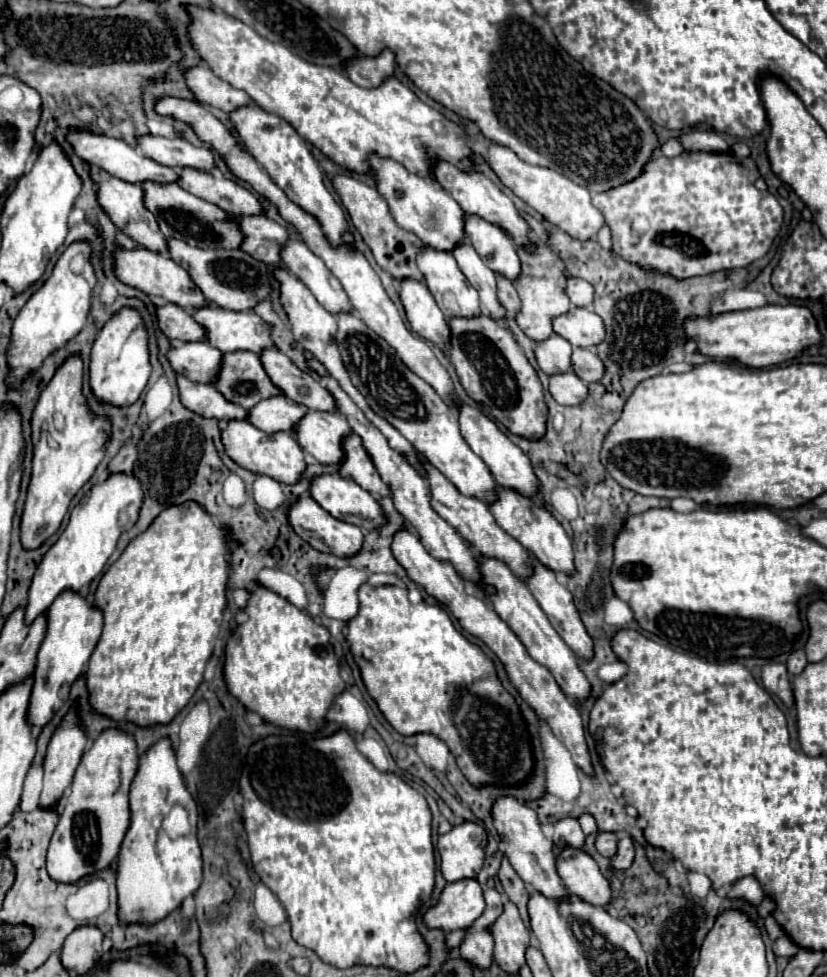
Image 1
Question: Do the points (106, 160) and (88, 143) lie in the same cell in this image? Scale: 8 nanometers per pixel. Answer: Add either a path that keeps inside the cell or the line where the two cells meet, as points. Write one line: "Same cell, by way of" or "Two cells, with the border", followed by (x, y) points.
Same cell, by way of (98, 149)

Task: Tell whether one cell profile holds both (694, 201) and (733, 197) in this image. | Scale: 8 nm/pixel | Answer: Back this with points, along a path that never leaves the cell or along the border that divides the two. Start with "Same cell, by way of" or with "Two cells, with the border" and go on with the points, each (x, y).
Same cell, by way of (735, 201)

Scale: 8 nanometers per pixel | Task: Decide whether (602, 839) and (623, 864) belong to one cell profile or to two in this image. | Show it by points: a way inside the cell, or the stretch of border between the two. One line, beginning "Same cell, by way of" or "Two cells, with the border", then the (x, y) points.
Two cells, with the border (611, 860), (615, 857), (615, 854), (617, 853), (618, 839), (620, 836)

